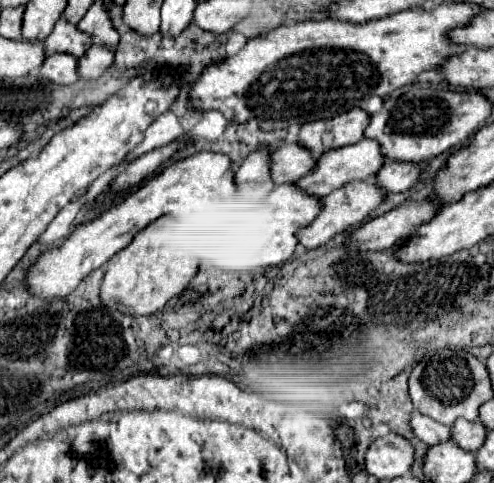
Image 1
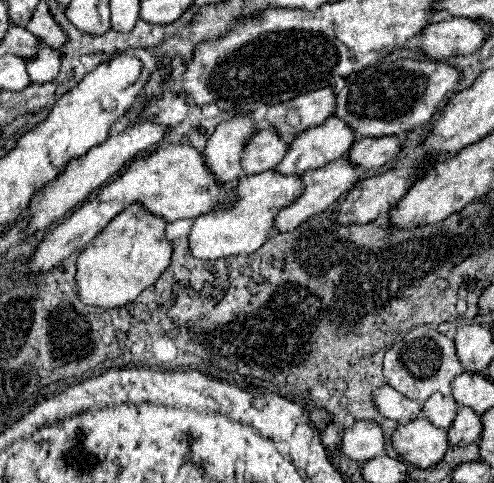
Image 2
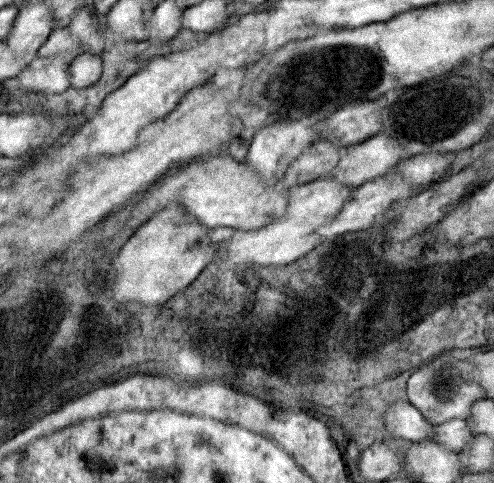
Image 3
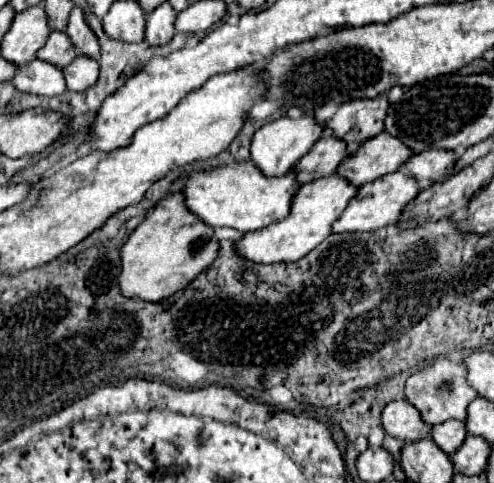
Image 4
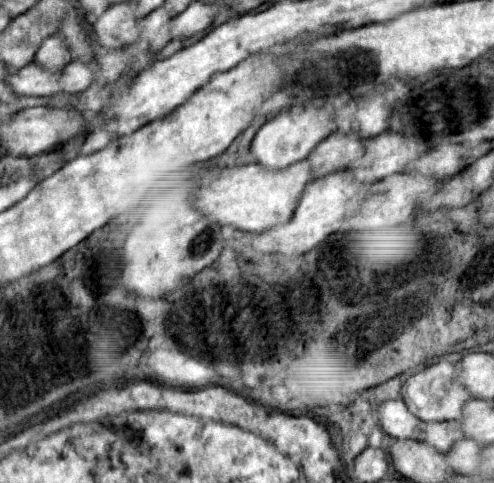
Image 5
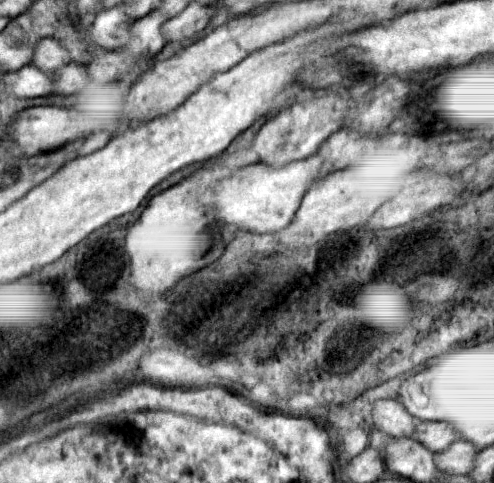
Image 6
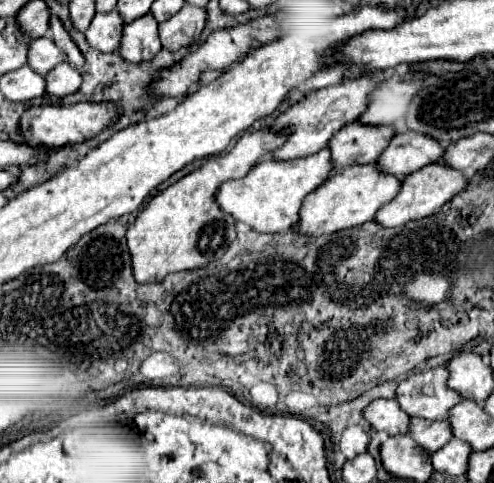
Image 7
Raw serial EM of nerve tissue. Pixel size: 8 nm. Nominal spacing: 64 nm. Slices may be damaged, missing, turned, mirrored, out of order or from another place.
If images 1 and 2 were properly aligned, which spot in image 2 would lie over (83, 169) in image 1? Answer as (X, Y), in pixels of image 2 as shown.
(46, 168)

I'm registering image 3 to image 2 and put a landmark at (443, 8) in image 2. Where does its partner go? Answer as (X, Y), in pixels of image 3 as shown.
(489, 33)

